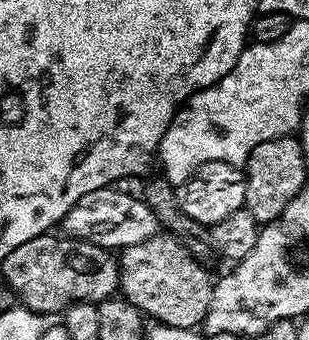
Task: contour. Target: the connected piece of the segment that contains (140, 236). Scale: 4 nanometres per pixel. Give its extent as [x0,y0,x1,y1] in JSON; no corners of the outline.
[63,187,161,251]

